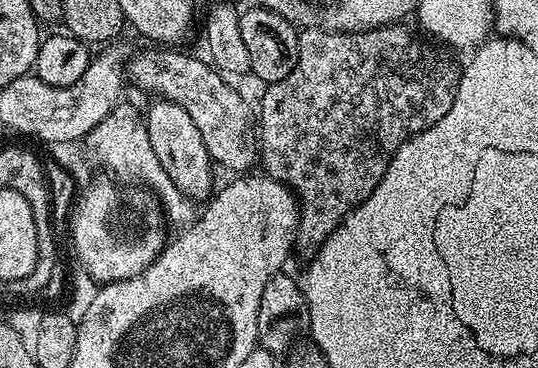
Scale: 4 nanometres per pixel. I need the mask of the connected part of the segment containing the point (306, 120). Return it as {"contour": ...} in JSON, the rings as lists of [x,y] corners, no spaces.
{"contour":[[[393,23],[390,25],[381,25],[378,29],[363,29],[361,33],[343,33],[342,31],[330,31],[323,27],[317,27],[314,29],[301,29],[299,30],[300,38],[298,39],[298,63],[294,63],[294,71],[290,71],[290,75],[286,75],[286,79],[282,79],[278,83],[273,85],[268,85],[265,88],[265,93],[260,97],[260,109],[258,105],[258,157],[262,162],[264,161],[263,172],[269,177],[273,177],[276,181],[280,181],[288,189],[292,190],[296,194],[296,199],[300,207],[300,225],[296,229],[296,239],[297,242],[302,246],[305,245],[308,251],[315,250],[327,237],[331,235],[342,223],[342,219],[346,214],[348,214],[351,209],[356,208],[356,206],[361,205],[366,199],[370,199],[370,195],[374,191],[374,187],[378,187],[378,183],[386,175],[386,167],[392,161],[392,156],[398,151],[398,147],[402,147],[402,143],[406,143],[409,137],[414,136],[416,133],[421,133],[423,129],[429,129],[434,127],[434,123],[438,123],[438,119],[442,119],[442,115],[446,115],[450,111],[450,103],[454,103],[454,95],[456,94],[456,88],[460,82],[461,70],[456,69],[456,65],[443,53],[441,46],[439,44],[433,43],[431,40],[425,39],[423,36],[415,37],[410,30],[407,29],[407,24],[404,23]]]}

